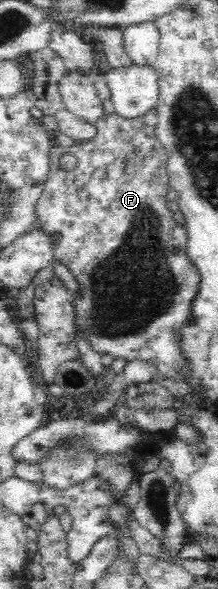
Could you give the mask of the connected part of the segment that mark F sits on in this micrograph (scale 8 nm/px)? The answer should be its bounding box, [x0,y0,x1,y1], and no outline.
[35,111,199,379]

